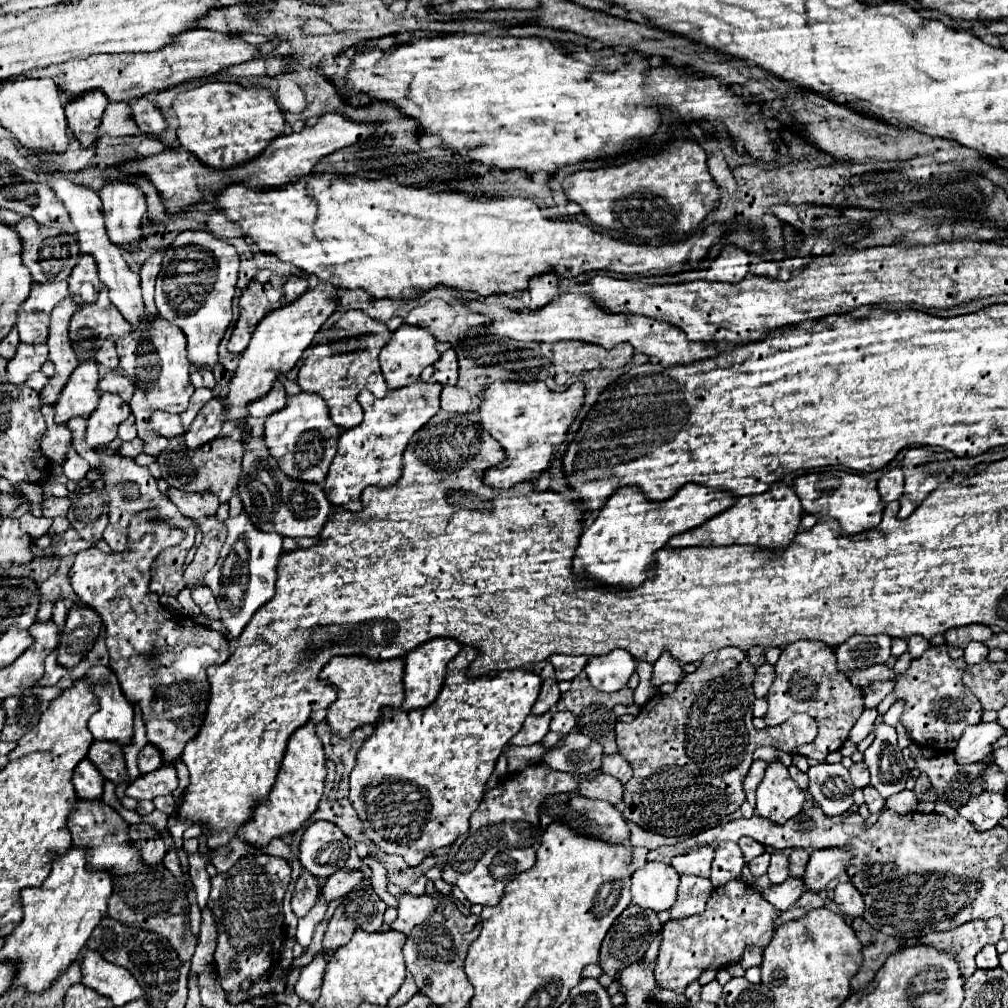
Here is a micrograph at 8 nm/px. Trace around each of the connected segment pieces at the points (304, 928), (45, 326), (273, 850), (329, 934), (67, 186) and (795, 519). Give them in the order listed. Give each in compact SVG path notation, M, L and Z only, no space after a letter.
M319 901L315 903L315 907L299 919L299 925L297 925L297 933L295 933L295 939L297 943L301 943L303 947L307 947L313 939L313 933L315 933L315 927L323 921L325 917L325 911L319 911Z
M19 313L15 327L25 343L45 343L49 335L49 315L47 313Z
M275 839L273 843L269 843L269 847L265 847L265 851L255 851L255 853L269 853L269 855L277 855L277 857L289 859L289 845L283 843L281 839Z
M359 883L335 909L323 937L323 949L335 951L349 943L357 927L365 931L379 931L383 925L385 909L385 901L373 891L373 887Z
M39 163L37 171L41 171L47 177L49 187L53 189L53 193L57 195L57 199L65 205L69 219L73 223L73 227L77 229L77 239L79 239L79 247L81 253L89 253L95 257L97 265L99 265L99 279L101 283L109 289L109 299L111 303L123 313L123 317L131 323L131 325L141 325L145 321L145 309L143 309L143 297L141 297L141 287L139 287L139 275L133 273L127 263L121 257L121 249L109 241L105 225L103 225L103 215L101 215L101 199L99 193L93 191L87 185L79 185L69 181L67 173L57 169L53 163Z
M775 481L769 485L769 489L755 497L739 497L729 511L723 511L721 515L709 519L701 527L695 527L691 531L679 533L673 539L669 539L669 547L721 547L721 545L755 545L755 547L767 547L767 549L781 549L787 547L789 541L799 531L799 523L803 517L803 507L797 499L797 493L793 487Z

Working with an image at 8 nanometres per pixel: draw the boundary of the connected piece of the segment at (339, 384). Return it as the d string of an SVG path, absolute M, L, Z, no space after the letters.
M369 333L361 337L351 337L343 341L333 341L325 345L325 351L321 357L307 357L305 363L299 369L299 385L305 391L319 393L331 413L331 419L341 429L357 427L363 419L363 409L357 401L357 395L361 389L369 389L375 397L383 397L387 393L385 379L379 369L379 351L387 343L391 333Z

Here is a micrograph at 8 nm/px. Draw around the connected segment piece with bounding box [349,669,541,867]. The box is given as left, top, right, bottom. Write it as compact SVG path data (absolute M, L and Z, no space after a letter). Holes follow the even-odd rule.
M513 669L499 675L469 678L465 670L447 674L439 697L419 711L383 713L371 737L357 751L357 763L351 771L349 801L363 823L363 837L373 841L389 855L401 855L407 865L419 865L435 849L451 845L461 833L469 831L469 817L479 807L485 783L493 773L497 757L509 739L521 729L537 695L541 679L529 671ZM475 705L491 705L491 709L475 709ZM417 721L457 721L457 731L415 731Z

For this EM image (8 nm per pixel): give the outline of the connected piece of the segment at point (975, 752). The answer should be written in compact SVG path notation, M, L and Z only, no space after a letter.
M981 721L979 725L967 727L955 747L957 763L983 761L993 751L993 743L1001 735L1005 735L1005 729L997 721L991 721L991 723Z

